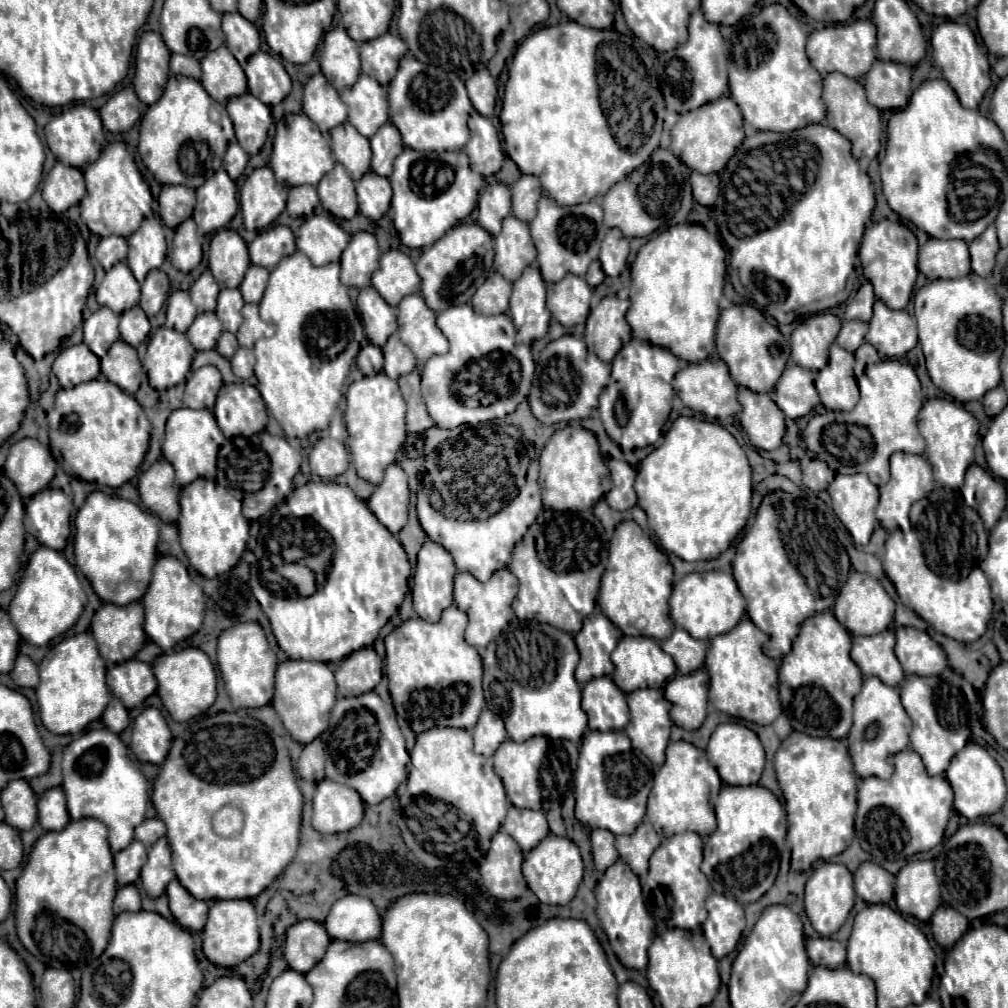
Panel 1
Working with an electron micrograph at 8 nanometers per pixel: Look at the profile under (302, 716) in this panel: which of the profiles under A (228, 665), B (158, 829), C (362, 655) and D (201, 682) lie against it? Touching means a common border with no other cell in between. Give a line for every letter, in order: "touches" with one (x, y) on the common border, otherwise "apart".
A: touches (273, 681)
B: apart
C: touches (337, 688)
D: apart

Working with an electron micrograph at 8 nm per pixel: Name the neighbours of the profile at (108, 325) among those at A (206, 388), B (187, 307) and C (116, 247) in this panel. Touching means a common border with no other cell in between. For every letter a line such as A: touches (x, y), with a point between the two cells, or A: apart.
A: apart
B: apart
C: apart

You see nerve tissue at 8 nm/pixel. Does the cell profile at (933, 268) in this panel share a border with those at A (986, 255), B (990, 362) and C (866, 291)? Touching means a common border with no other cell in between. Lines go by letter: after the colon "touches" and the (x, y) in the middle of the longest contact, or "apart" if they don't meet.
A: touches (969, 257)
B: touches (950, 279)
C: apart

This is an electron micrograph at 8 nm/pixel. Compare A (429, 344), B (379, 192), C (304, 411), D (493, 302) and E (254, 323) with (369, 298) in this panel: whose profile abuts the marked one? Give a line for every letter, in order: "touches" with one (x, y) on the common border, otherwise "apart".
A: touches (396, 319)
B: apart
C: touches (359, 319)
D: apart
E: apart

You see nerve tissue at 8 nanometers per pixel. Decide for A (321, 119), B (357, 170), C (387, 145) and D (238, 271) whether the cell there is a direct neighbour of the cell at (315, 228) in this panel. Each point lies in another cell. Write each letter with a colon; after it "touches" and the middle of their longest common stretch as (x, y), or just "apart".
A: apart
B: apart
C: apart
D: apart

